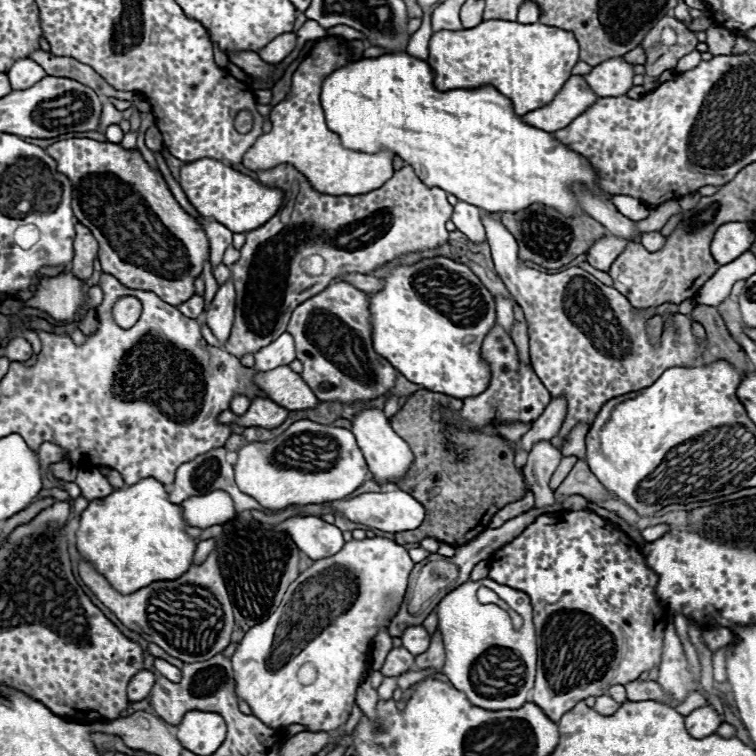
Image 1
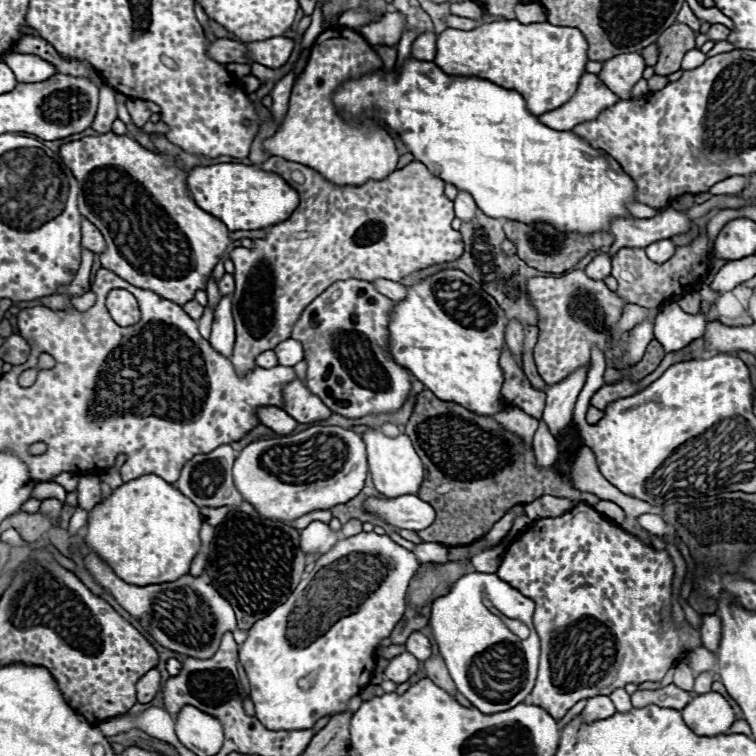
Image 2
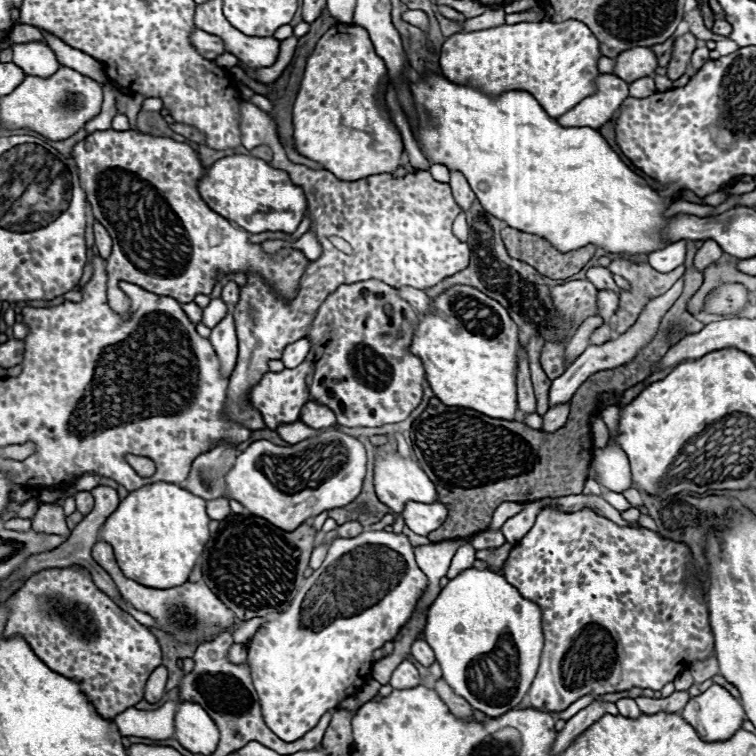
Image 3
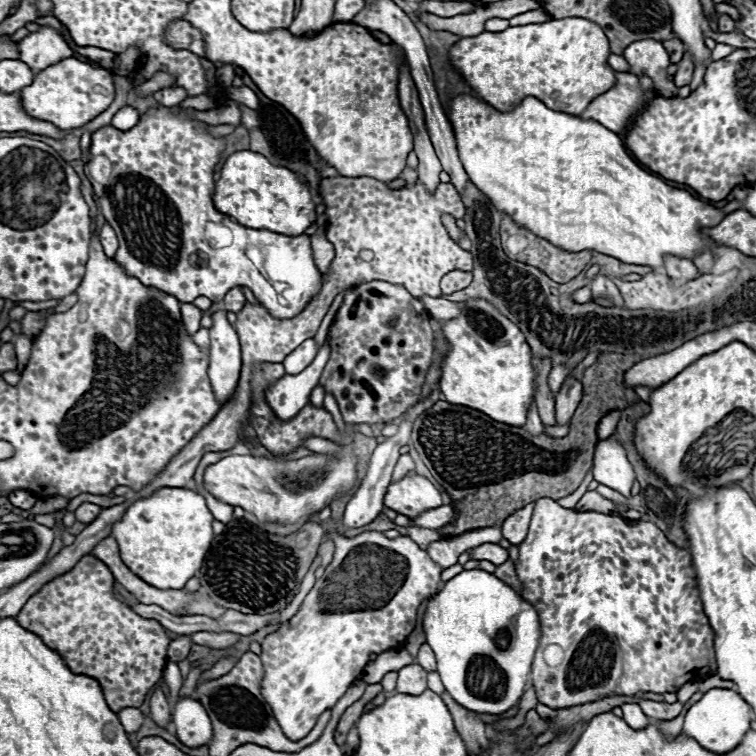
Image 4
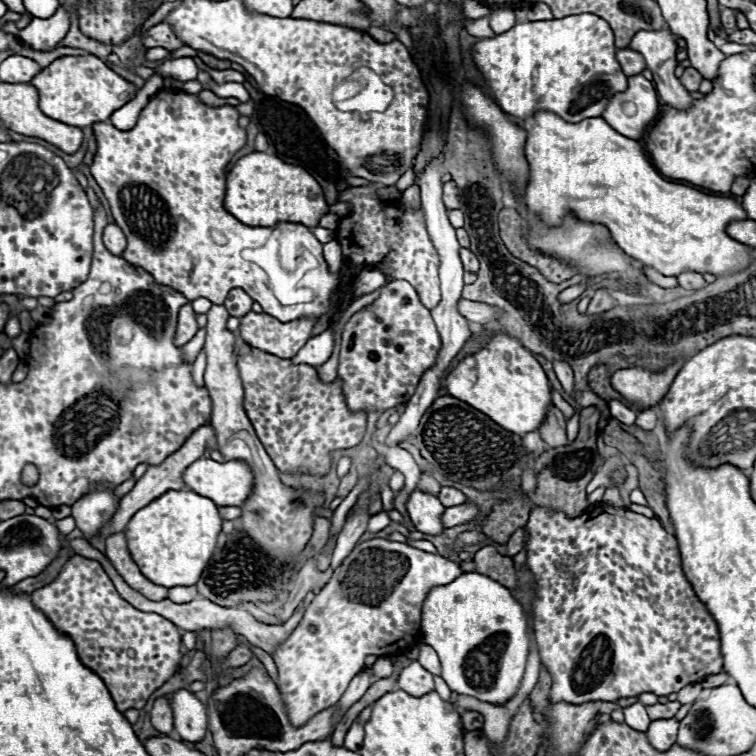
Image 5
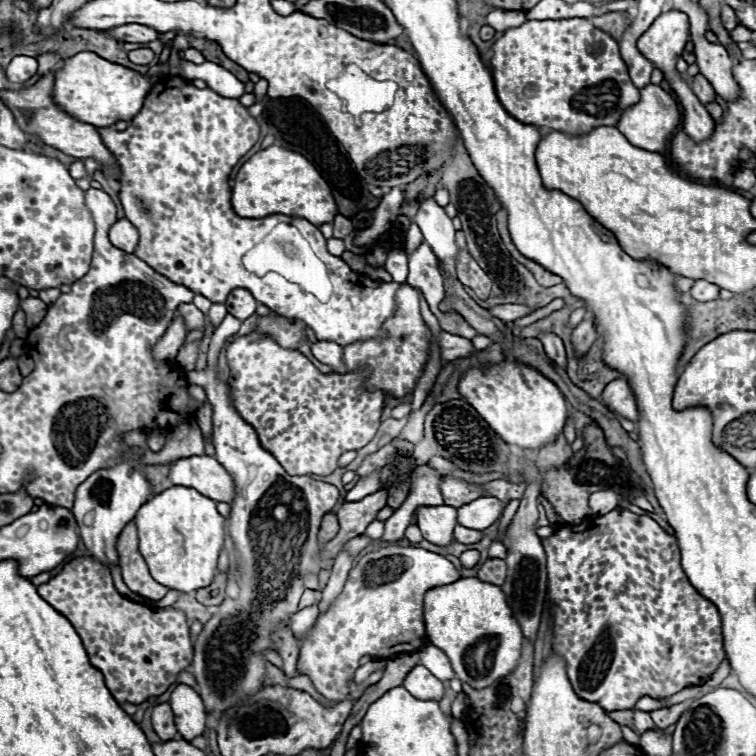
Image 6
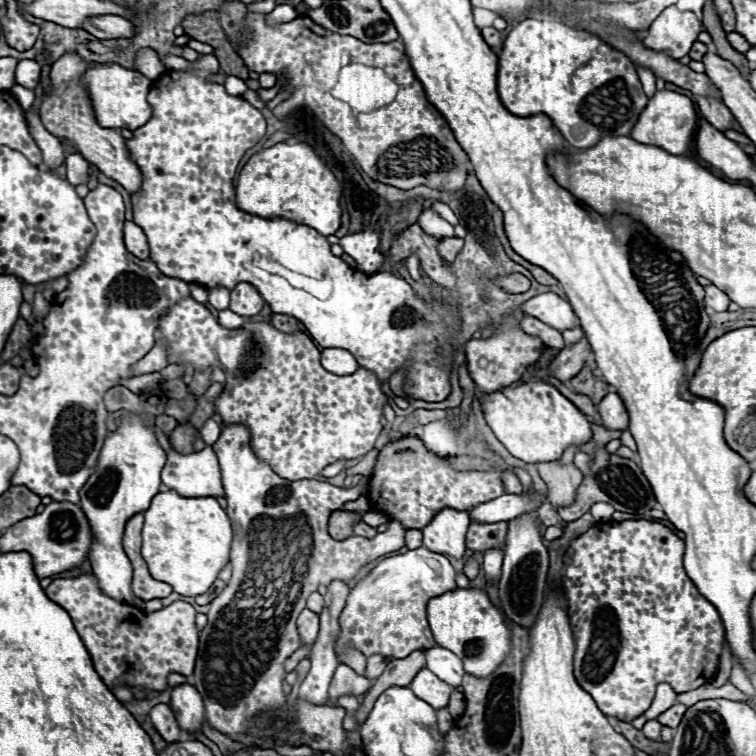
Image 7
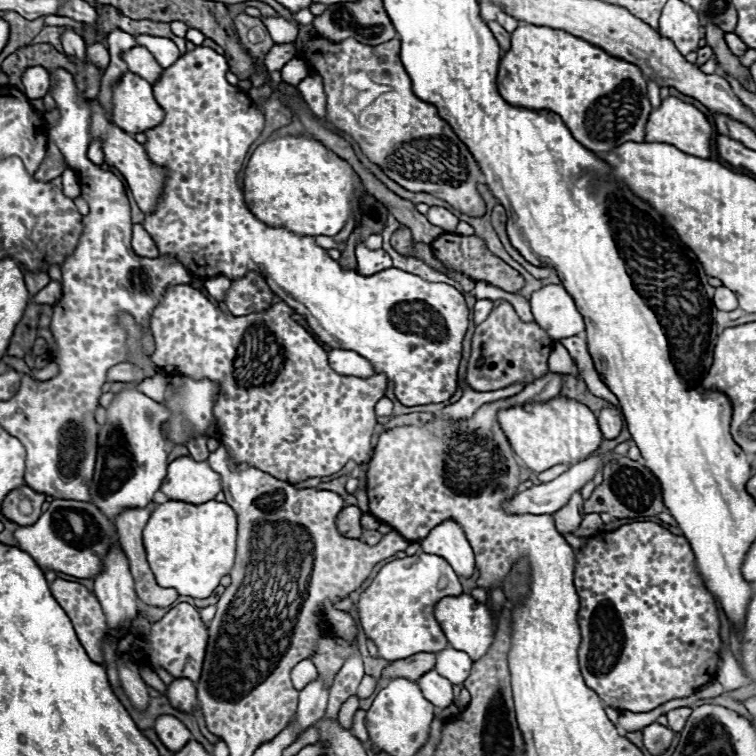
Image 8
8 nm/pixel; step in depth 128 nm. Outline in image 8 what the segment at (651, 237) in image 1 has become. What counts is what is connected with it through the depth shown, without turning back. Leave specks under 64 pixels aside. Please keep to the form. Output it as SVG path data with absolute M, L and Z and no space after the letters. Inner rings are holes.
M720 286L716 288L716 294L714 294L714 306L718 310L724 310L724 312L730 312L730 310L736 310L738 308L738 300L736 300L736 294L730 292L728 288Z

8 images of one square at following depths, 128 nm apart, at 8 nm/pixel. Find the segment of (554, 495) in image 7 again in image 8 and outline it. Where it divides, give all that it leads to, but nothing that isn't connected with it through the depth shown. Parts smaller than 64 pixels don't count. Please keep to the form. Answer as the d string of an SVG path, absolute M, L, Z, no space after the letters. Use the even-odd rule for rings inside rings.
M576 492L564 508L560 508L558 512L552 514L554 520L556 520L556 528L558 528L562 534L572 534L572 532L580 526L582 518L584 518L582 508L584 508L584 500L582 500L580 492Z

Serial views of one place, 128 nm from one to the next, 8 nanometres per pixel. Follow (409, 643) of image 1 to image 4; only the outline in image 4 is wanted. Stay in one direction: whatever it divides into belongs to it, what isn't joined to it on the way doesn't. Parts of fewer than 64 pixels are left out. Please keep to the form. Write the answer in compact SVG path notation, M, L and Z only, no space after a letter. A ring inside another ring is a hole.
M422 644L420 646L420 652L418 652L418 658L416 662L426 670L426 672L434 672L436 670L436 660L434 660L434 652L428 644Z

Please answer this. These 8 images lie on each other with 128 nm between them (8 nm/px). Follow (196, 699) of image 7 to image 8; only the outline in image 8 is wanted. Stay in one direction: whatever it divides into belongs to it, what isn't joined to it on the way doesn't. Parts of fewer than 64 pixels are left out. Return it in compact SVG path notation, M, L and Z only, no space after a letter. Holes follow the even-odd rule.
M176 678L168 690L166 696L170 700L170 704L182 712L192 712L196 706L196 688L188 678Z

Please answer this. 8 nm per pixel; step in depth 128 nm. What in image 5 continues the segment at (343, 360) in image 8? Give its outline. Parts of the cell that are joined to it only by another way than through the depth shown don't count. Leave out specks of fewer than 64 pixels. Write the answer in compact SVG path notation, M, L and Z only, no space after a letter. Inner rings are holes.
M326 330L318 336L312 336L302 350L292 358L292 362L296 364L310 364L310 366L320 366L324 364L334 350L334 338L332 338L332 330Z

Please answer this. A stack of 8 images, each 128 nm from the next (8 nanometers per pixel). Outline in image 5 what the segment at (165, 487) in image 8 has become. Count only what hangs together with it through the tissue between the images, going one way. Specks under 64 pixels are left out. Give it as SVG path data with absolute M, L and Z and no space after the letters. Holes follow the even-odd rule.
M210 458L192 462L184 470L182 480L216 506L242 506L254 484L252 472L244 462L216 462Z

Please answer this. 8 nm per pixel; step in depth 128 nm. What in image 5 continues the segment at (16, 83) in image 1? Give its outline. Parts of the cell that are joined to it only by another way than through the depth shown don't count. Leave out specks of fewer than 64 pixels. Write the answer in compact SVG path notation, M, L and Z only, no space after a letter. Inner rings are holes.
M62 4L46 20L32 18L32 22L24 29L18 29L14 22L9 22L2 28L2 31L22 38L34 50L48 52L66 36L70 28L70 12L72 12L72 6Z

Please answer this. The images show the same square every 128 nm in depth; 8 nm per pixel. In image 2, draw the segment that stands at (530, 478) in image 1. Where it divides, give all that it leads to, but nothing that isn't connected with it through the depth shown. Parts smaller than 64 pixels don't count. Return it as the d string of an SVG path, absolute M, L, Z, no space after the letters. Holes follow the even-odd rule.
M540 420L540 428L534 434L534 454L540 466L552 466L558 458L558 442L550 434L546 424L542 424L542 420ZM540 496L534 502L526 504L526 516L532 520L548 518L548 516L562 516L568 510L574 508L574 502L568 498L556 498L556 496Z

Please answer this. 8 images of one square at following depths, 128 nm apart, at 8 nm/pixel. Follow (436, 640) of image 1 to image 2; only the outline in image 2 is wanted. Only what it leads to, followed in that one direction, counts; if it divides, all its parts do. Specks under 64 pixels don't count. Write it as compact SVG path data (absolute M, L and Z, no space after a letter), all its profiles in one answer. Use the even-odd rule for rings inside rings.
M440 656L426 660L426 662L424 662L424 668L426 668L426 676L428 676L436 686L440 686L442 690L450 692L450 696L456 696L454 682L452 682L452 678L450 678L450 674L448 674L448 670L446 670L446 664L444 664L444 660L442 660Z

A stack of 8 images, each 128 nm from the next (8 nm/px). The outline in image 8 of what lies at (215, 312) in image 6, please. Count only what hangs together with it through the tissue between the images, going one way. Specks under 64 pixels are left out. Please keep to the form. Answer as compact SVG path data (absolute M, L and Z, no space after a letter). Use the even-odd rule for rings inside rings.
M218 276L218 278L208 278L208 280L204 282L204 286L206 286L208 294L210 294L214 300L222 302L222 300L224 300L224 294L226 294L226 290L230 288L230 282L232 282L230 278Z

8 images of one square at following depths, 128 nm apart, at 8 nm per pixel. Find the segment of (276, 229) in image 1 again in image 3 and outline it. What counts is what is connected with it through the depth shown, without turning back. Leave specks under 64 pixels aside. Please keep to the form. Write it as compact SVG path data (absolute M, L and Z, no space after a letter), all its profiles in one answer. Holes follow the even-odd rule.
M240 100L240 132L244 146L260 146L262 142L268 144L274 150L270 164L286 170L292 182L304 188L308 200L306 214L312 218L312 230L316 230L322 244L322 256L308 264L300 280L296 300L284 302L270 290L268 284L262 282L262 278L248 276L248 284L240 290L240 302L234 306L240 352L236 368L230 376L224 414L228 420L234 420L254 432L264 430L266 424L260 412L250 404L250 388L268 372L268 360L280 360L286 344L294 344L294 340L308 336L310 324L322 306L322 300L326 300L330 292L342 284L356 284L370 278L382 280L394 288L410 286L426 290L442 282L446 276L466 268L470 248L452 234L452 222L462 208L454 202L450 186L436 182L428 170L416 170L406 174L402 180L390 174L380 174L344 182L328 170L310 170L294 164L288 160L278 142L276 126L270 114L244 100ZM334 236L344 238L356 254L348 256L340 252L332 244Z

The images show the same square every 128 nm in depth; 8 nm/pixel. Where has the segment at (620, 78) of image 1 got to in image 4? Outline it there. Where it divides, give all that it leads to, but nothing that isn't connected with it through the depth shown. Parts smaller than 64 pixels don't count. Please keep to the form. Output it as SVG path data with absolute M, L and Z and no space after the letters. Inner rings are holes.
M636 40L624 50L624 58L630 64L630 74L650 76L658 96L674 98L678 96L678 86L668 80L666 68L670 66L670 56L662 42L658 40Z

